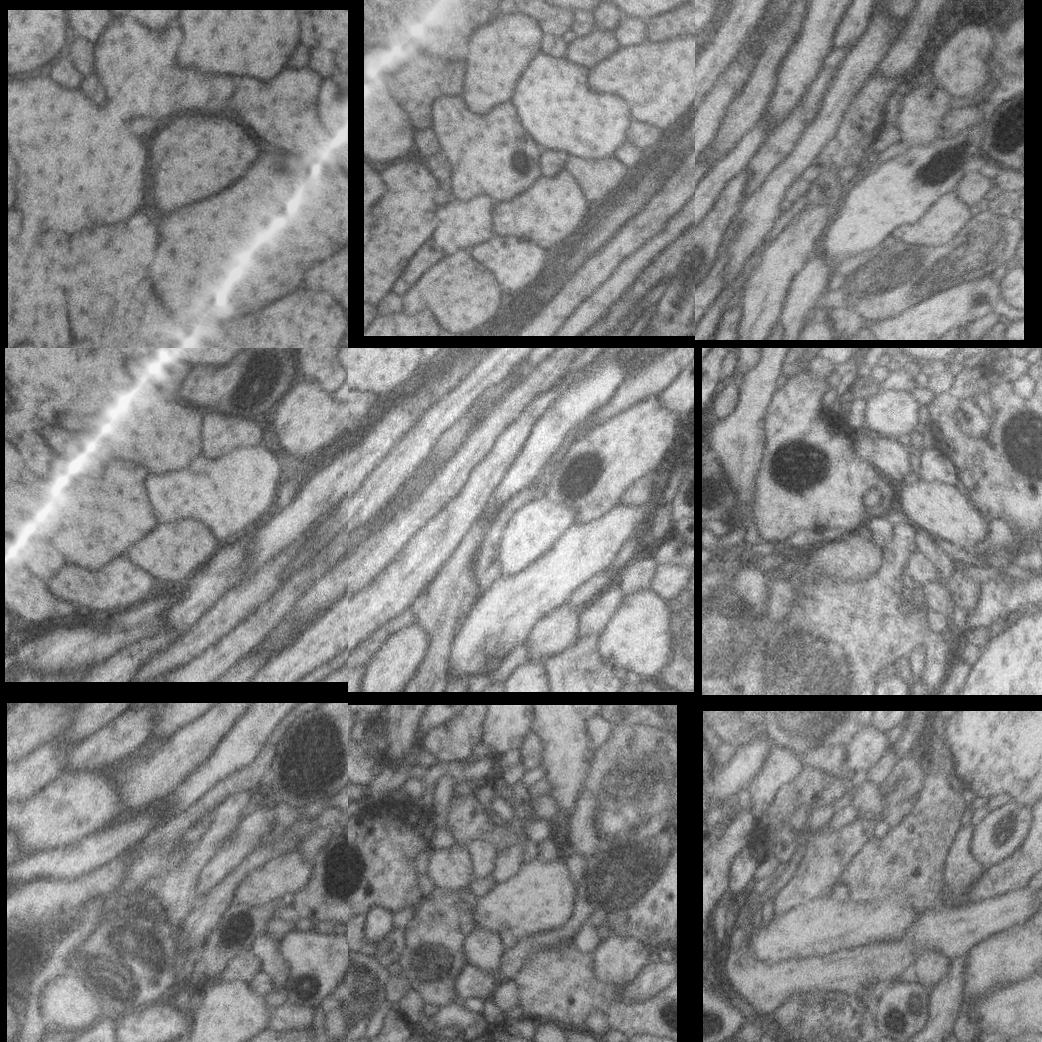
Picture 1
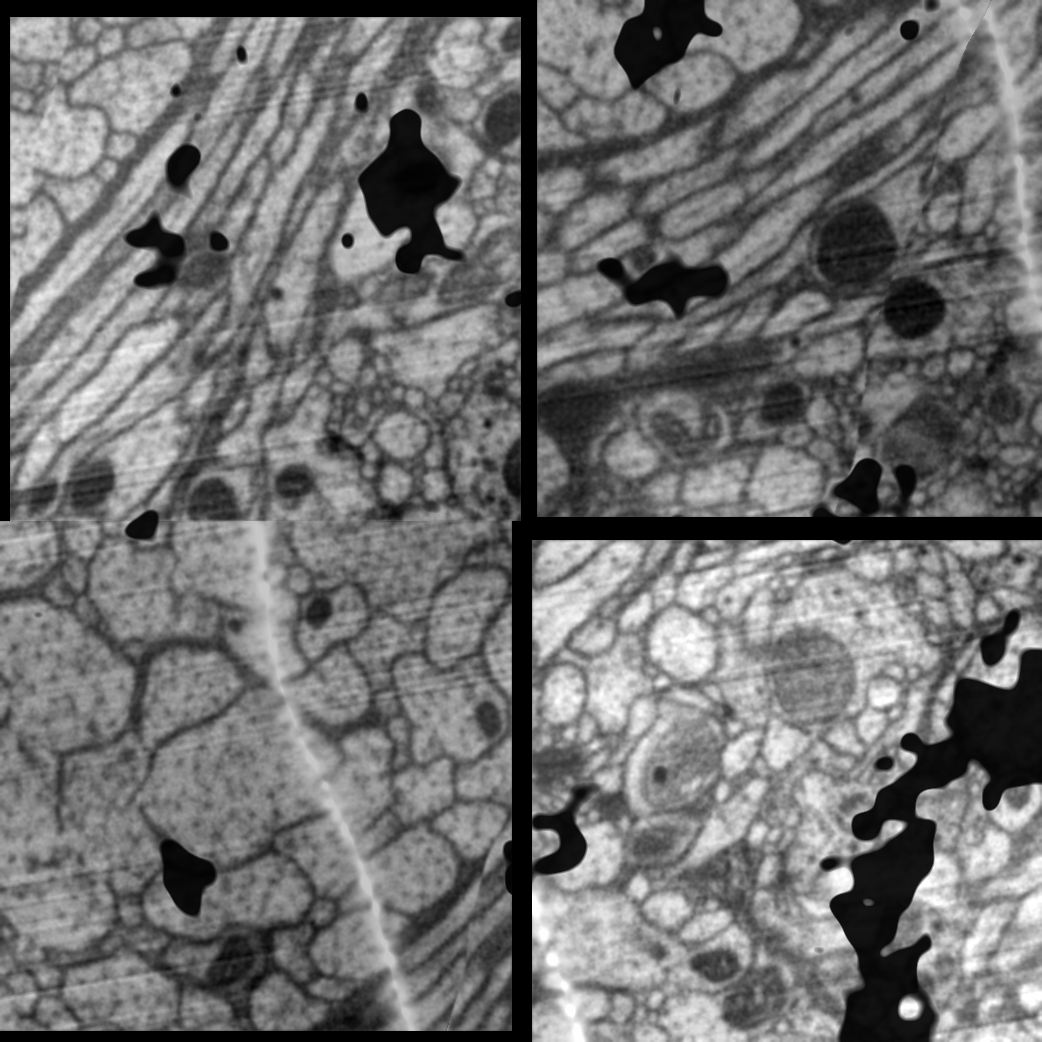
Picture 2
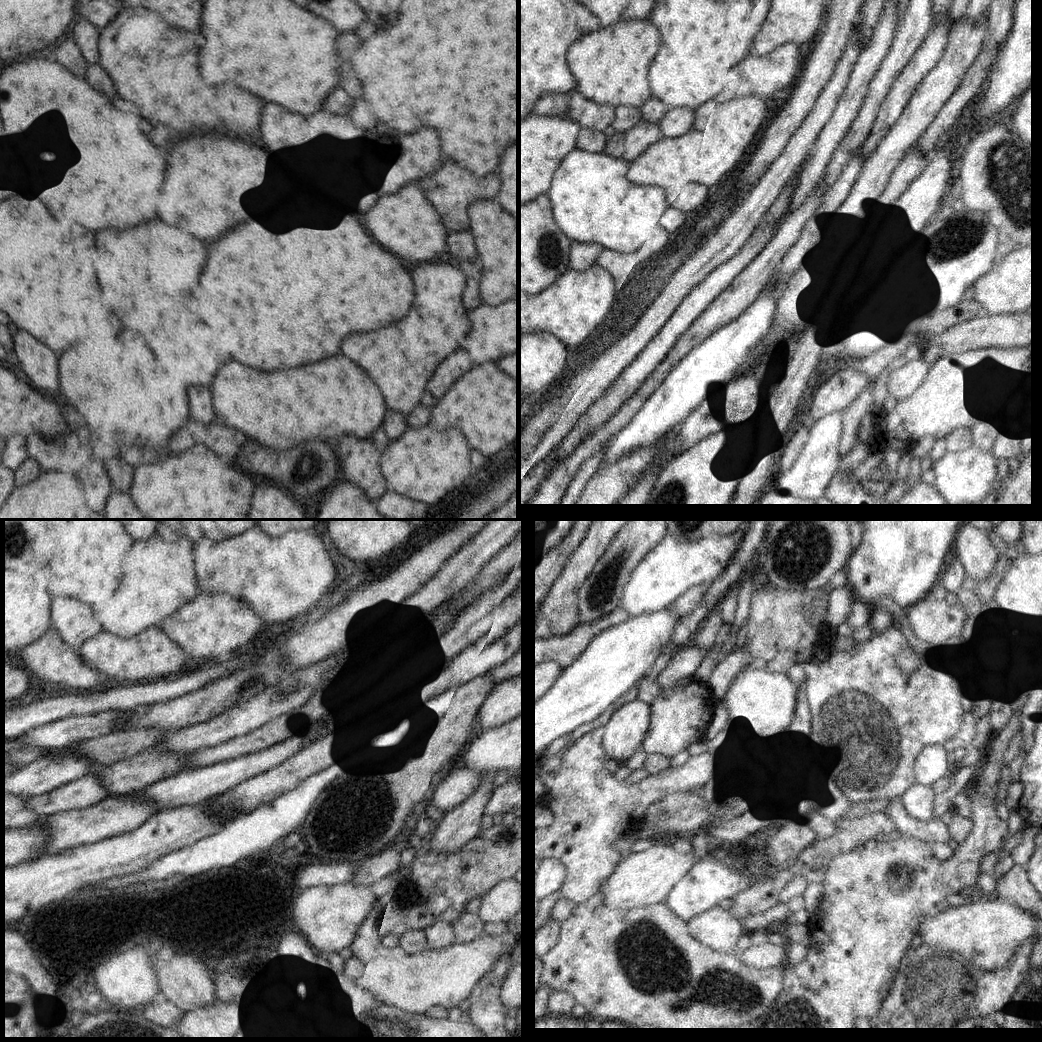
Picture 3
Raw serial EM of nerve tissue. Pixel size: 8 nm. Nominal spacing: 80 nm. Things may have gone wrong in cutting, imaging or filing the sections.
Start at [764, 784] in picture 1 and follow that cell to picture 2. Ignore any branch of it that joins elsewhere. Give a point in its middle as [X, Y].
[782, 742]

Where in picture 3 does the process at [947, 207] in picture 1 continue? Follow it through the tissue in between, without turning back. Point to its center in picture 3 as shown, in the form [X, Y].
[1015, 284]

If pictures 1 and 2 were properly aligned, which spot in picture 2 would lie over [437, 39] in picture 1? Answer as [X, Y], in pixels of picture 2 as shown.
[397, 597]

